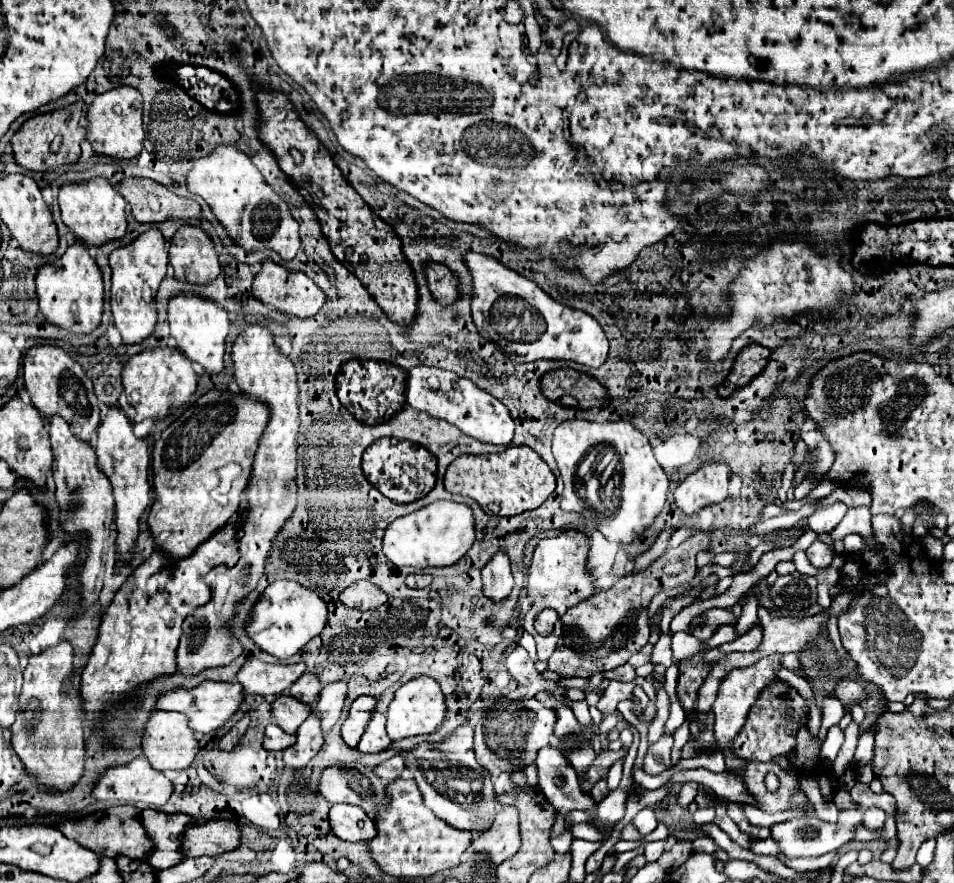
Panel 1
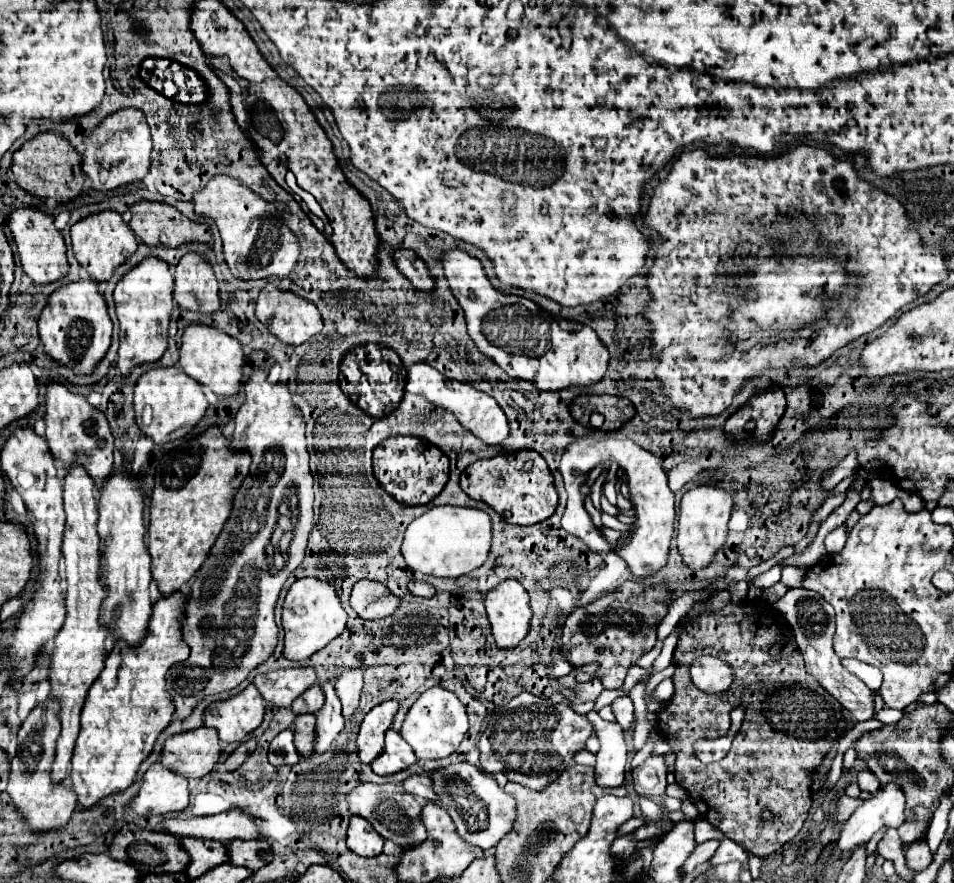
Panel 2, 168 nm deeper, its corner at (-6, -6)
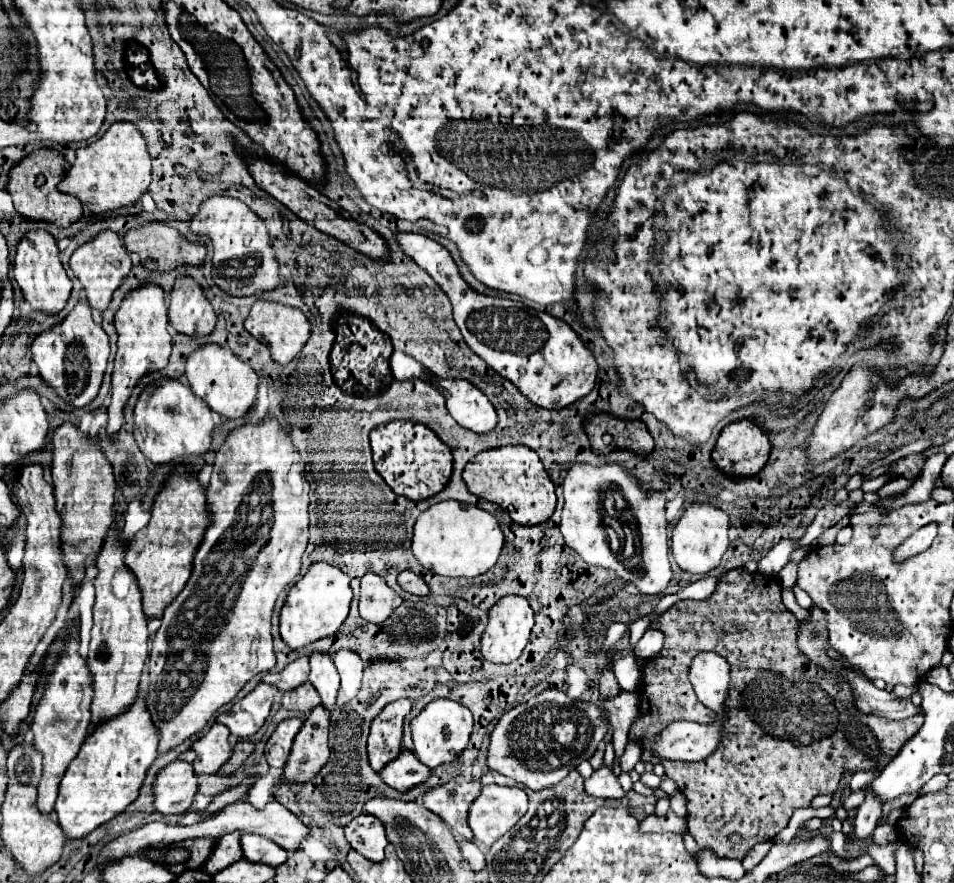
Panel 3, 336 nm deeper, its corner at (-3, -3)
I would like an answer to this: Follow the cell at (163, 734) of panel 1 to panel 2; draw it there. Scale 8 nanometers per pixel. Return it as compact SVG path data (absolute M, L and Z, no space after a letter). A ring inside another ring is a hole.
M202 727L170 737L162 753L162 765L188 779L196 779L210 773L220 755L218 733Z

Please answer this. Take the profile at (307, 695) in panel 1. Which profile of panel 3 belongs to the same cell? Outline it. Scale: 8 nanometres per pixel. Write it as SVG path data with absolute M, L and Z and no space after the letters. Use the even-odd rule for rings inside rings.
M305 682L303 686L295 688L295 692L283 694L281 704L283 704L283 708L303 716L303 714L311 712L315 706L319 706L321 700L319 700L319 694L315 692L315 686L311 682Z

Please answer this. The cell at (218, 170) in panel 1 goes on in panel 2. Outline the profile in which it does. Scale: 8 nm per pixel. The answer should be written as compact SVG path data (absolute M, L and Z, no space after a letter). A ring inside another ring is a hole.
M218 175L200 191L194 193L194 213L216 223L222 237L224 261L236 279L284 279L292 273L298 261L298 239L286 227L274 203L264 201L238 179Z

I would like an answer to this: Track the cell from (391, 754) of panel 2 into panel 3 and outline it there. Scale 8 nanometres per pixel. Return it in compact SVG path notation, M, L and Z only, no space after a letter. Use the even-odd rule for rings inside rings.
M401 748L399 754L395 756L395 760L391 760L379 772L383 782L399 792L405 792L405 790L425 782L429 778L429 774L431 774L431 770L425 764L421 764L417 760L417 756L407 748Z

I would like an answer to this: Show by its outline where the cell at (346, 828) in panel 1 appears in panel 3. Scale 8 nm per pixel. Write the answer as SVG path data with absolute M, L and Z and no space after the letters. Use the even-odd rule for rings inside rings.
M359 814L345 826L345 838L353 850L371 862L383 860L383 850L387 846L385 828L371 814Z

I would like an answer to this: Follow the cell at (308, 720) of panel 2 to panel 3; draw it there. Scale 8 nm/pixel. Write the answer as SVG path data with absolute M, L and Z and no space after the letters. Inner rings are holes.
M319 706L303 722L303 728L295 736L291 756L283 768L285 780L307 782L311 780L329 758L329 712Z

